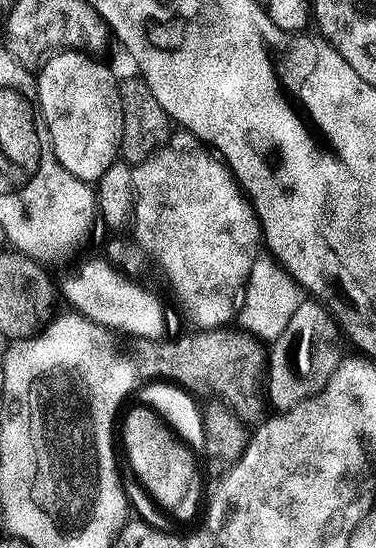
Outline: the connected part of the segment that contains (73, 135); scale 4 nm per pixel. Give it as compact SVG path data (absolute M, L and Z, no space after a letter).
M58 50L46 57L37 73L38 105L42 111L44 122L48 126L48 134L52 138L52 146L56 158L76 178L87 182L97 182L100 174L108 170L114 161L119 159L122 146L122 99L118 89L120 80L114 75L109 63L102 64L91 53L85 50Z

